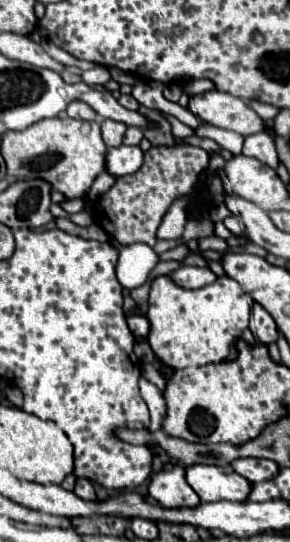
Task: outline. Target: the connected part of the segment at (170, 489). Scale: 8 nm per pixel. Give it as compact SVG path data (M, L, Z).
M174 465L172 471L160 471L152 475L148 485L148 495L160 501L164 507L196 507L200 497L184 479L184 469Z

